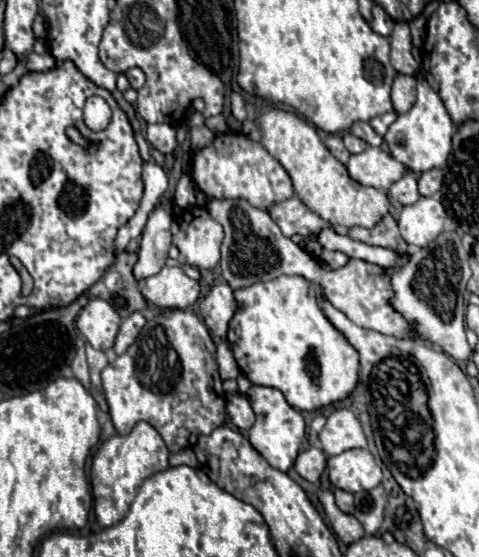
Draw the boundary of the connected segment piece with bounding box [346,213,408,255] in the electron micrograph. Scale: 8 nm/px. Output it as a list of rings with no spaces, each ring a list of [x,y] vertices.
[[[386,213],[374,227],[372,231],[366,229],[366,227],[352,227],[346,231],[346,235],[354,241],[362,241],[366,245],[374,245],[374,247],[386,247],[386,249],[392,249],[400,255],[406,255],[406,249],[408,249],[408,243],[402,239],[400,231],[398,231],[398,223],[396,219]]]

